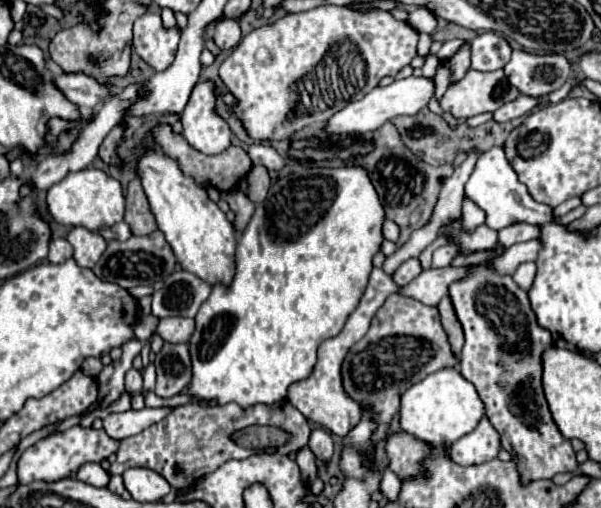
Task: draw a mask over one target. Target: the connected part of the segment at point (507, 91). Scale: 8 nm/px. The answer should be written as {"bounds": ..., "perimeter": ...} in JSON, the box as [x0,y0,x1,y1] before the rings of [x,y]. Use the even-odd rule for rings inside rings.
{"bounds":[440,70,520,120],"perimeter":[[[468,70],[460,82],[448,86],[440,106],[454,118],[468,120],[484,112],[494,112],[516,98],[520,98],[520,92],[508,84],[502,70]]]}

